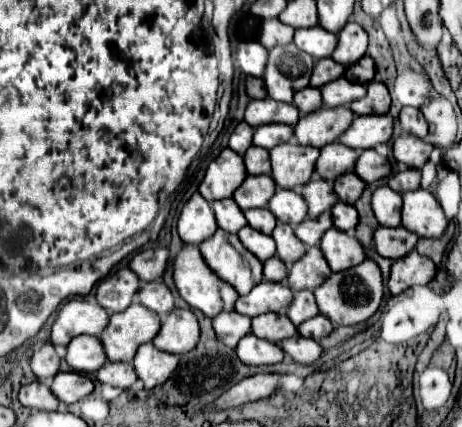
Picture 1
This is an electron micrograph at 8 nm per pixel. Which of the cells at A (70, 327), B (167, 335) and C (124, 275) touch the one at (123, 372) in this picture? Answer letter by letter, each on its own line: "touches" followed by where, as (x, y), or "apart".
A: apart
B: apart
C: apart

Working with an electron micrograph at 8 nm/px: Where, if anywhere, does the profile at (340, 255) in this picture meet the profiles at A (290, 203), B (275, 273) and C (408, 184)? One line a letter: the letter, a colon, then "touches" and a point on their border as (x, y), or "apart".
A: apart
B: apart
C: apart

